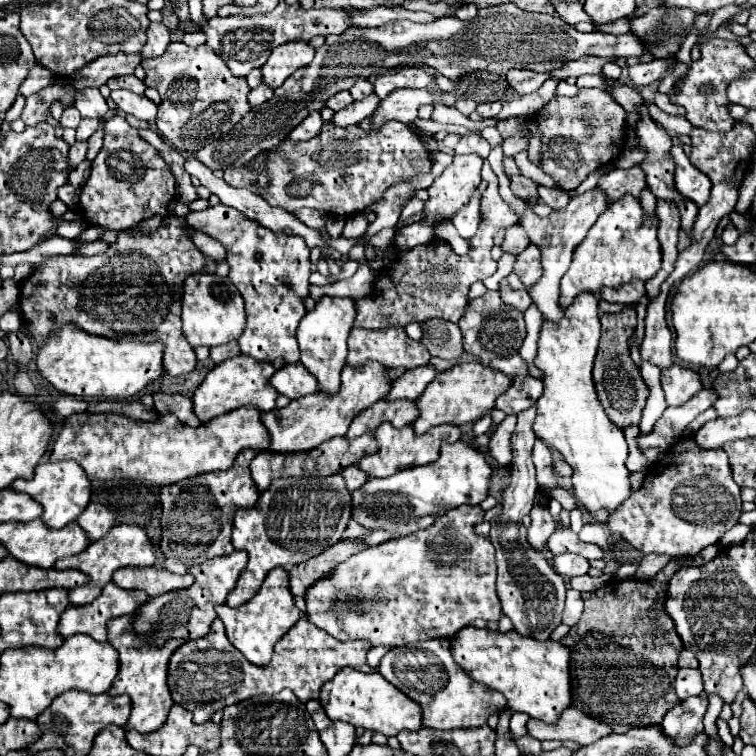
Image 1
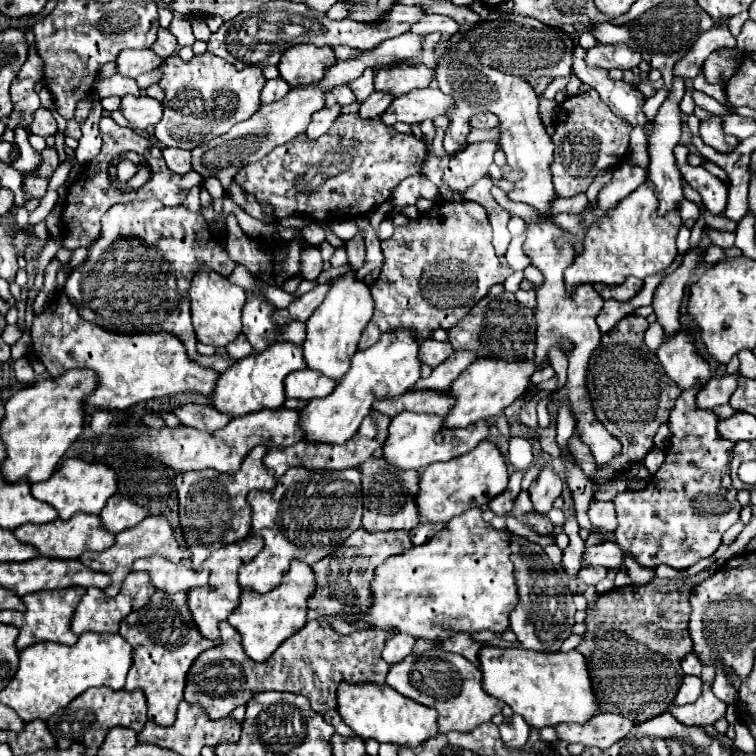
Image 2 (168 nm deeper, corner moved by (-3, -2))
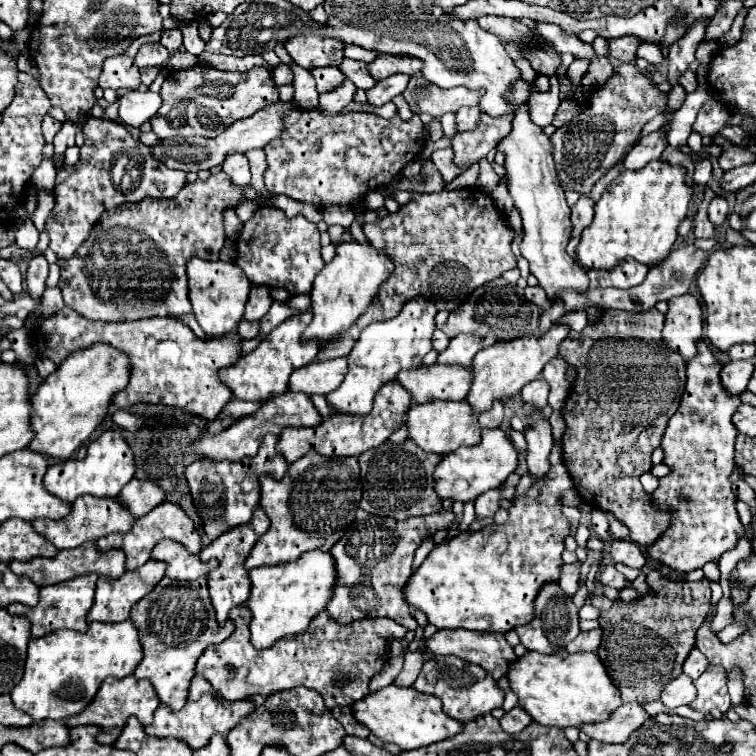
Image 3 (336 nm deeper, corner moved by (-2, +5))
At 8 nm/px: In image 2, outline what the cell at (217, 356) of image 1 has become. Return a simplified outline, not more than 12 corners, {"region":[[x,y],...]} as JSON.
{"region":[[240,334],[226,346],[234,360],[252,354],[252,346]]}

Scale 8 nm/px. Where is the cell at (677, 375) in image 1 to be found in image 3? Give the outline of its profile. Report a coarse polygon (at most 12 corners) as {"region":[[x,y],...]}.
{"region":[[693,295],[667,305],[663,343],[689,363],[703,311]]}

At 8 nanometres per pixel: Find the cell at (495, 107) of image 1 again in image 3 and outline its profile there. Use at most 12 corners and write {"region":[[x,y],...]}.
{"region":[[463,107],[457,115],[459,131],[473,129],[479,121],[479,109]]}

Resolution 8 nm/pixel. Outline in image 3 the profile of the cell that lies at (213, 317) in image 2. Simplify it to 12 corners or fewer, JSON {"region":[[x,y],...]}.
{"region":[[187,261],[193,315],[207,337],[237,329],[249,279],[235,263]]}

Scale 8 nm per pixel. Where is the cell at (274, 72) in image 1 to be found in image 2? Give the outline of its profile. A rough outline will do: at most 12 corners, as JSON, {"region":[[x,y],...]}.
{"region":[[296,44],[278,70],[294,88],[320,80],[336,64],[334,50]]}

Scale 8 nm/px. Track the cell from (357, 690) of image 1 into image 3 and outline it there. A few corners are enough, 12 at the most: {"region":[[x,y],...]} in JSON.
{"region":[[389,685],[353,717],[401,751],[463,729],[439,697]]}

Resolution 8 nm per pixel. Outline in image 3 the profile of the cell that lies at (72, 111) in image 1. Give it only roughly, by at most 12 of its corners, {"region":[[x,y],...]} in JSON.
{"region":[[65,121],[53,139],[55,167],[63,165],[63,153],[75,145],[77,123]]}

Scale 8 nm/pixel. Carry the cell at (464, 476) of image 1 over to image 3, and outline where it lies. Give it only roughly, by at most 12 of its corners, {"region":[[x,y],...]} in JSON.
{"region":[[505,431],[443,455],[435,467],[439,499],[473,501],[517,467]]}

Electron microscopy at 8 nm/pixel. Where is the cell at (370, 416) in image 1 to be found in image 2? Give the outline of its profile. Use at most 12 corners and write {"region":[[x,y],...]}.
{"region":[[408,390],[372,408],[394,418],[400,412],[446,416],[448,390]]}

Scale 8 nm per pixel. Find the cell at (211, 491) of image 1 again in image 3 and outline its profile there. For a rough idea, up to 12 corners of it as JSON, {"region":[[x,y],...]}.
{"region":[[267,435],[255,457],[185,469],[209,541],[251,521],[259,475],[287,461]]}

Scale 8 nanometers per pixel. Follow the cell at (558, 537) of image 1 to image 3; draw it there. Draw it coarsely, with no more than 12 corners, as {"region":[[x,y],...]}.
{"region":[[629,539],[611,543],[615,563],[641,569],[647,563],[641,547]]}

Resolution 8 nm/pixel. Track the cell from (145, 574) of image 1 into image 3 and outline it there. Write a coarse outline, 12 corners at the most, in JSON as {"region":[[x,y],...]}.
{"region":[[161,541],[151,557],[167,565],[165,575],[191,581],[209,573],[199,555],[177,541]]}

